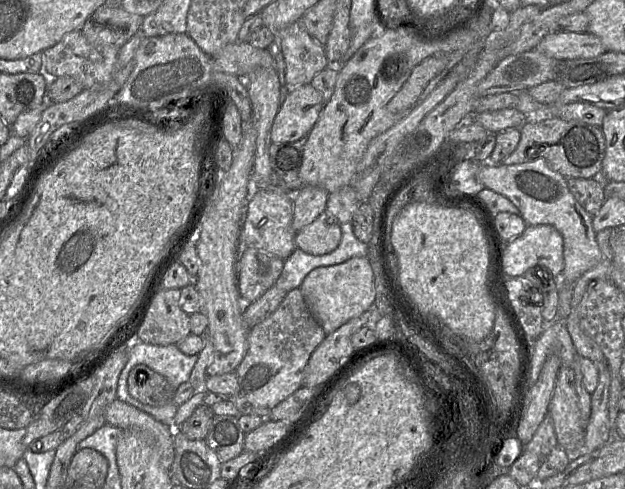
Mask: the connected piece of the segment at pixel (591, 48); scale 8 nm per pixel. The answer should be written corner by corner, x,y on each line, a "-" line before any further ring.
556,31
546,35
536,49
557,60
593,58
607,51
597,36
589,32
568,31

